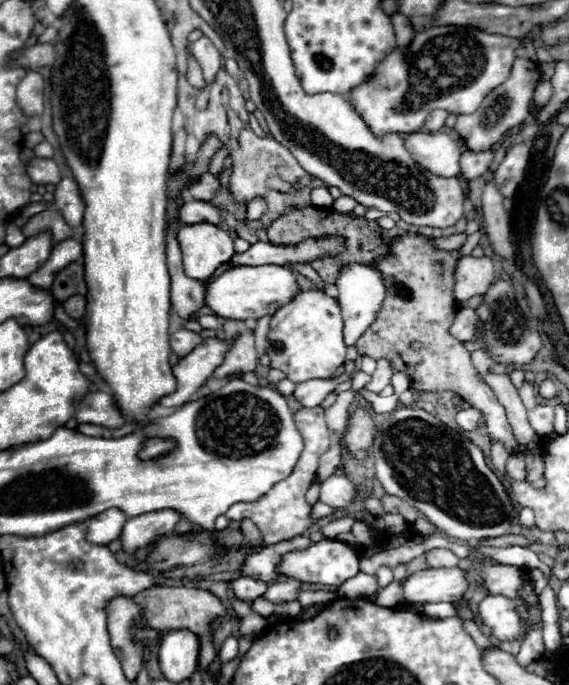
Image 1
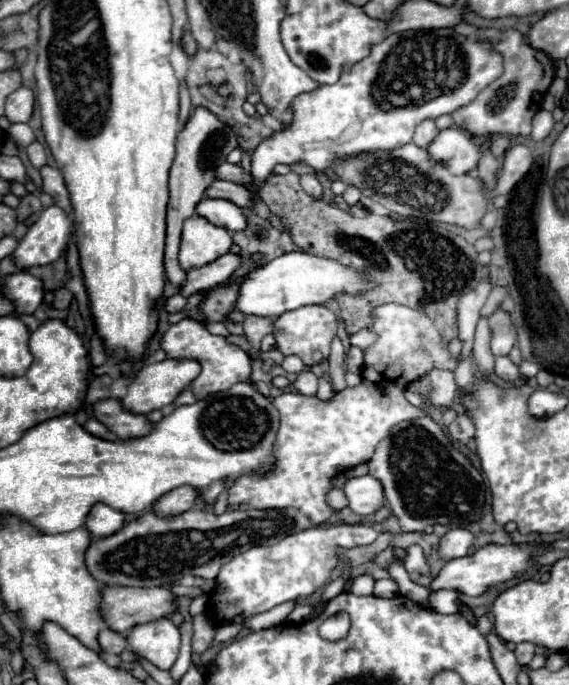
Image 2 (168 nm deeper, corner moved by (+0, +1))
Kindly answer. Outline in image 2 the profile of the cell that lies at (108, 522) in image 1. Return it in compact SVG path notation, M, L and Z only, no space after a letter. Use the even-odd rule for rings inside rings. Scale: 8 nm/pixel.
M97 503L93 505L93 509L87 515L87 523L85 527L91 531L93 537L109 537L113 533L117 533L125 523L125 515L111 509L105 503Z

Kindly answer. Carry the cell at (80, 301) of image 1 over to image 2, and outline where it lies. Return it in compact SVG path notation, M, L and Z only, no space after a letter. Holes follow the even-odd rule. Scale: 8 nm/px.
M61 287L61 289L57 289L57 291L55 291L55 299L53 299L53 307L55 307L55 309L69 309L71 301L73 301L73 293L71 293L69 289Z

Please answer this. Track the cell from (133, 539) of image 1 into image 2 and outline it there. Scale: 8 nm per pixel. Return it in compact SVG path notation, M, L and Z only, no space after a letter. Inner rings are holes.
M177 487L177 491L169 491L169 495L163 495L153 505L153 511L157 517L171 519L189 511L195 499L197 499L197 491L193 491L193 487Z

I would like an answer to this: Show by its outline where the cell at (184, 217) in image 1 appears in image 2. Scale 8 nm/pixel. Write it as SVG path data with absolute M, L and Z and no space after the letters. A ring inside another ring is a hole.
M201 199L195 207L195 213L217 227L225 227L227 231L241 231L247 225L245 209L225 199Z

